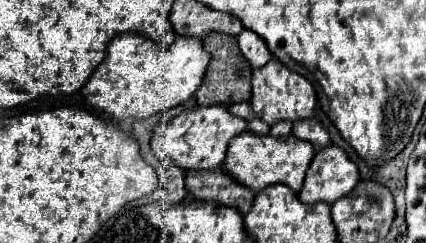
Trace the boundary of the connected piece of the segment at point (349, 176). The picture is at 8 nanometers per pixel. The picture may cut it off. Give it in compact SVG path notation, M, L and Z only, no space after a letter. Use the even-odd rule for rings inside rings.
M339 146L319 150L307 170L305 184L297 194L303 204L327 202L349 194L359 182L359 170Z

